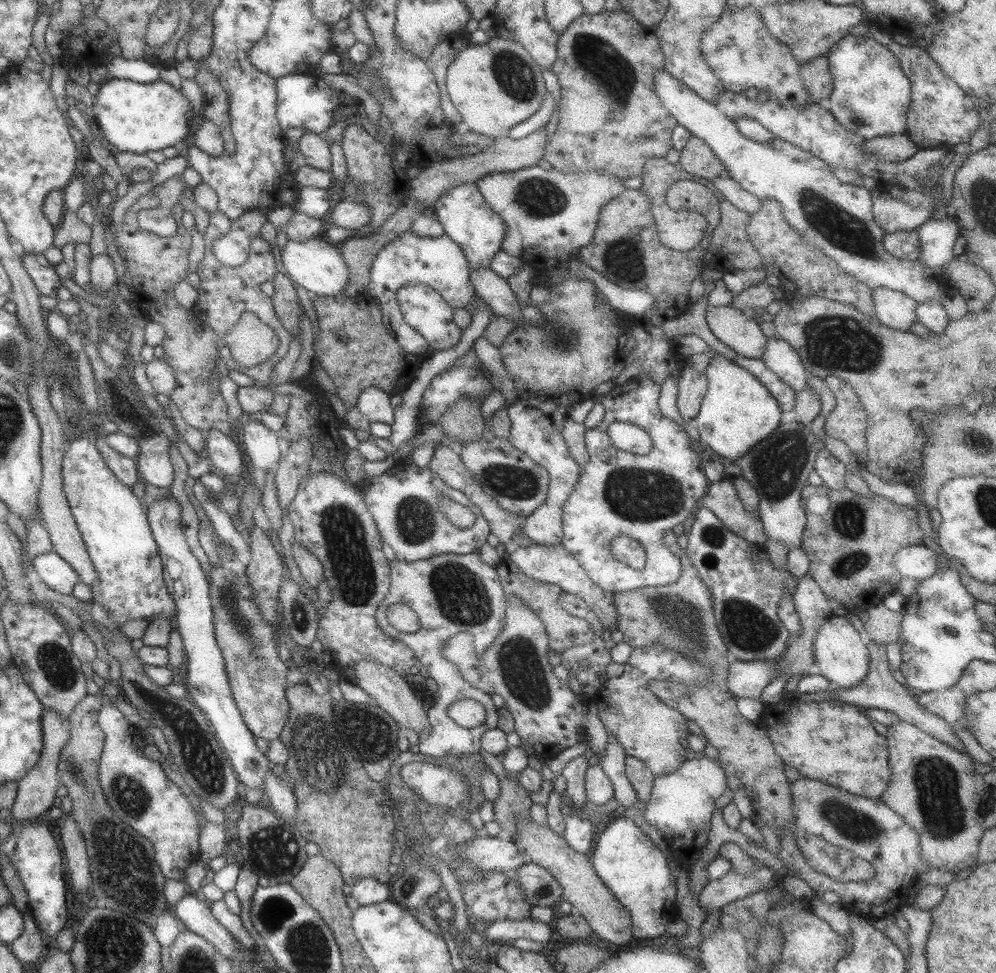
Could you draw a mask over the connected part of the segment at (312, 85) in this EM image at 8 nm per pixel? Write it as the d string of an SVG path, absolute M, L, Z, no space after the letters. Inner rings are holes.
M293 72L275 79L276 118L279 128L301 127L305 132L320 134L331 124L331 117L341 102L340 95L327 85L324 78L317 78L304 73Z

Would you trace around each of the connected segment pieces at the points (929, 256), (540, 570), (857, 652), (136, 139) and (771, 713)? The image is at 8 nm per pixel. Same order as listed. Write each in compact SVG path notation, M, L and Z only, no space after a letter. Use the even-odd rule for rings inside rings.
M952 217L927 220L915 232L920 245L917 261L929 266L929 269L940 271L954 258L952 247L960 236L960 229Z
M561 544L557 545L540 545L527 547L510 547L508 561L511 566L521 571L525 576L535 579L544 583L555 584L561 587L564 592L569 592L581 598L589 610L597 616L597 620L601 622L601 626L604 629L617 628L617 611L613 607L613 593L605 593L603 589L600 589L585 573L585 570L581 568L581 565L577 563L577 560L573 558Z
M833 614L827 617L827 621L817 628L813 652L815 652L814 664L819 669L819 675L824 676L831 685L850 688L856 686L867 675L869 654L865 646L864 635L853 629L848 618L842 615Z
M117 78L103 80L88 110L94 116L101 138L117 151L137 154L177 147L197 122L187 98L161 80L147 84Z
M791 696L783 697L777 704L771 704L763 710L763 722L774 752L785 766L797 770L801 777L825 781L851 794L868 799L879 799L887 788L891 770L888 762L886 738L877 734L864 710L848 703L830 700L827 702L809 702L805 704Z

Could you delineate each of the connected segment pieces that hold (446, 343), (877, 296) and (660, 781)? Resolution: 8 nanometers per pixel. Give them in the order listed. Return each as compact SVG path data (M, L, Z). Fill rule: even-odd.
M406 283L396 293L396 301L403 315L403 320L424 338L429 351L433 353L446 351L449 348L453 349L457 344L462 329L455 324L451 317L454 309L441 296L438 296L437 292L431 291L420 283Z
M875 288L872 292L873 310L875 310L875 317L878 322L893 330L909 331L911 324L917 321L915 309L917 308L918 302L915 302L915 300L905 296L903 293L890 290L889 288Z
M685 756L677 770L654 777L649 802L644 806L644 819L662 834L672 853L679 853L677 860L681 867L690 870L691 864L697 862L701 848L707 843L715 800L725 790L728 790L727 780L720 763L706 757L695 760Z

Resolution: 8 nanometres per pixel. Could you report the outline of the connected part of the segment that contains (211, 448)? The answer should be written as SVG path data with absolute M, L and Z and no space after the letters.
M215 429L203 431L205 448L203 455L220 470L222 475L239 476L243 472L243 454L236 444L236 436L227 436Z

